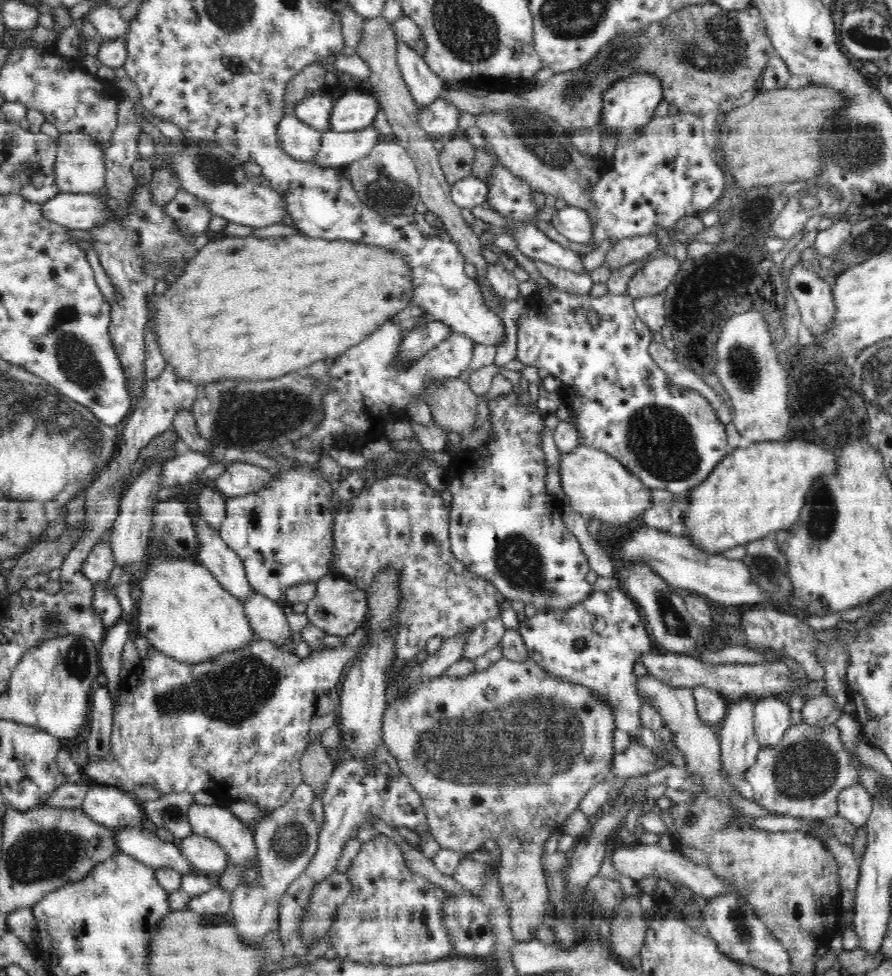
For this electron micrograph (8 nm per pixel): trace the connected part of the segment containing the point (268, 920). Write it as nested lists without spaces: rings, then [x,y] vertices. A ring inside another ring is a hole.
[[[306,783],[299,784],[292,793],[290,800],[276,808],[271,814],[262,818],[252,826],[254,842],[258,849],[258,862],[260,865],[260,884],[258,886],[246,886],[238,884],[237,888],[231,892],[231,903],[228,914],[232,916],[231,925],[236,929],[240,939],[246,945],[260,944],[271,930],[279,928],[279,902],[286,889],[308,868],[310,861],[316,854],[319,843],[319,828],[314,821],[314,814],[311,810],[312,800],[314,800],[314,789]]]

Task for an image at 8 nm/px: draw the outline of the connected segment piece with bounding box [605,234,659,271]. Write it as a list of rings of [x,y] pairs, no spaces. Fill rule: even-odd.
[[[655,234],[648,236],[634,236],[634,238],[624,238],[613,244],[613,247],[606,253],[606,267],[610,271],[618,270],[632,262],[646,258],[654,252],[659,240]]]

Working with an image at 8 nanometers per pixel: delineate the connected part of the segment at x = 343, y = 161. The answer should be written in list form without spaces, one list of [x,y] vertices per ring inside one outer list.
[[[374,126],[360,131],[322,133],[321,147],[315,156],[315,163],[322,168],[340,168],[360,160],[376,146],[382,136]]]

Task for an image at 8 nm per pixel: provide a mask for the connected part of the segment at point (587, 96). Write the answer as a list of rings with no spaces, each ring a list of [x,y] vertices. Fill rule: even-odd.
[[[712,3],[700,5],[687,5],[674,12],[668,19],[657,21],[644,30],[642,34],[620,34],[606,50],[602,50],[590,63],[580,66],[578,70],[553,74],[552,78],[542,81],[528,92],[514,94],[514,91],[490,91],[487,96],[477,97],[466,91],[451,90],[446,88],[439,98],[447,100],[461,113],[472,115],[486,114],[486,112],[510,112],[514,107],[533,108],[539,113],[544,113],[552,118],[567,132],[573,133],[584,127],[598,126],[601,124],[603,94],[613,82],[624,80],[638,73],[654,73],[662,81],[663,99],[676,106],[679,112],[692,112],[700,118],[714,110],[721,113],[732,111],[738,106],[738,98],[746,90],[758,87],[758,78],[762,70],[768,66],[777,55],[764,33],[764,21],[758,8],[750,6],[742,11],[720,10]]]

